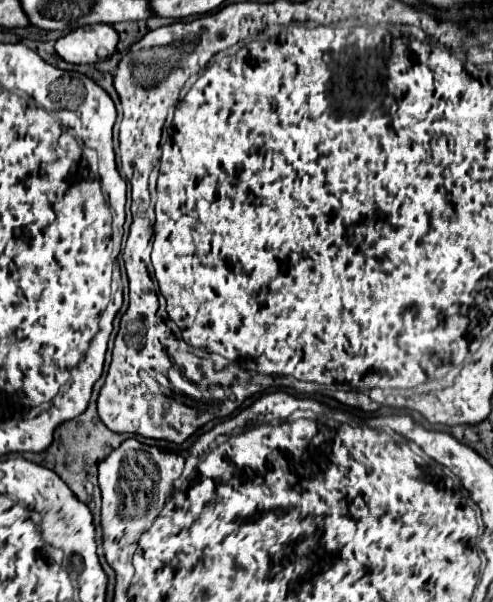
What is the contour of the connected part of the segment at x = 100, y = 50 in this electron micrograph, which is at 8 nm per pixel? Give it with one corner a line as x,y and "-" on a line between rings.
85,25
55,41
55,53
67,63
97,63
107,59
117,45
117,33
109,25

